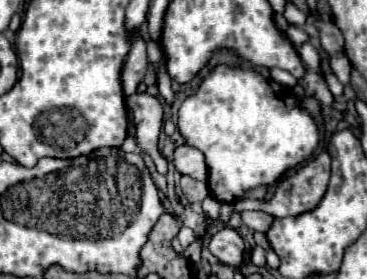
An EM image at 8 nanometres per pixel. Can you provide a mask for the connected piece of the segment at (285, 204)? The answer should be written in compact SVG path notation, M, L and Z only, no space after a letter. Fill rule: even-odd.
M319 153L315 159L311 159L307 165L303 165L301 169L297 169L295 175L285 177L283 181L279 181L273 197L269 201L263 199L239 199L233 203L235 211L241 209L257 209L257 211L265 211L273 217L295 217L301 215L313 207L317 207L317 203L321 201L321 197L325 195L327 183L329 183L329 167L331 167L331 157L329 153Z

